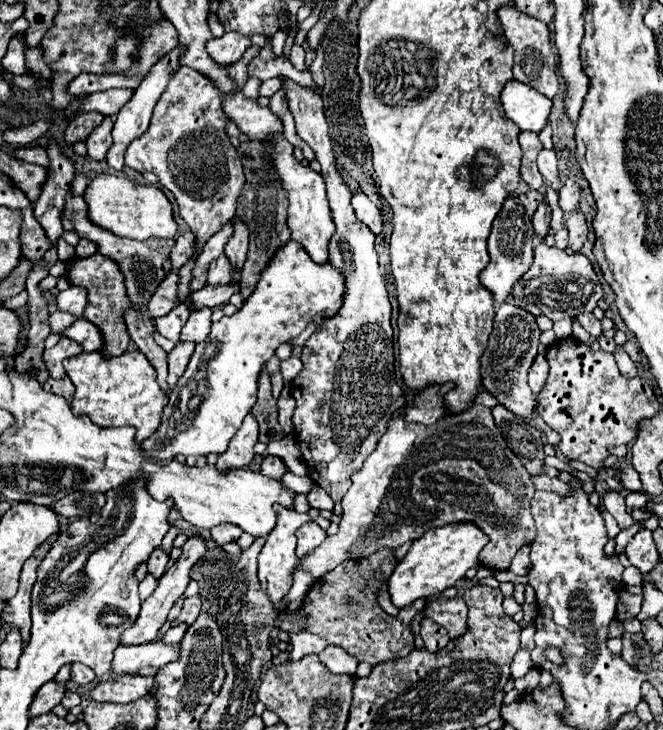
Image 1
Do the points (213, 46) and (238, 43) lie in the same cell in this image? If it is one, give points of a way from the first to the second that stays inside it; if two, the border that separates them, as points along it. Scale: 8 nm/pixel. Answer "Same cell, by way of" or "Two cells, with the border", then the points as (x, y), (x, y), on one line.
Same cell, by way of (225, 42)

